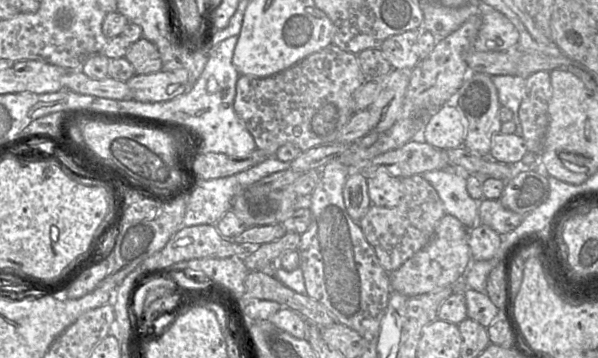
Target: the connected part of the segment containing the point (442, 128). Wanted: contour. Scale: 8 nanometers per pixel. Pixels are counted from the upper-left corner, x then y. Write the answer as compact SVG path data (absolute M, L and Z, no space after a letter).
M453 103L443 105L428 117L423 138L425 143L441 150L464 145L466 124L461 110Z

